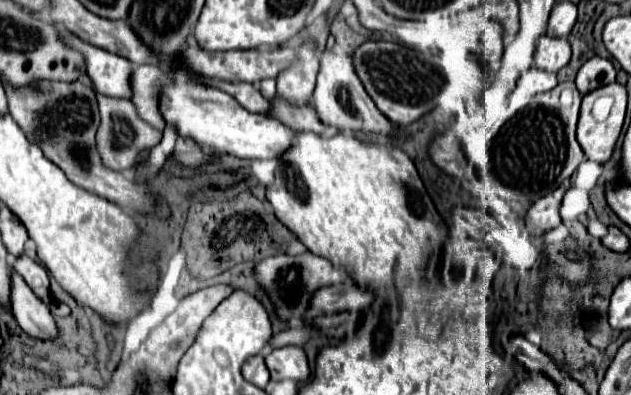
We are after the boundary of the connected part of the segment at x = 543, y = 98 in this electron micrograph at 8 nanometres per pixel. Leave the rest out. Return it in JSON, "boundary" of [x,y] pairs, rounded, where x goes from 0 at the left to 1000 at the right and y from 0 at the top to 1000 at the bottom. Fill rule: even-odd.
{"boundary":[[[886,208],[876,228],[848,238],[842,258],[845,263],[832,263],[803,304],[769,304],[759,314],[746,299],[737,334],[727,339],[727,359],[740,410],[756,425],[762,451],[781,441],[800,476],[819,481],[838,506],[851,506],[892,471],[927,390],[911,354],[921,238],[908,213],[899,218],[895,208]],[[895,223],[905,228],[908,253],[889,263],[889,238]]]}

